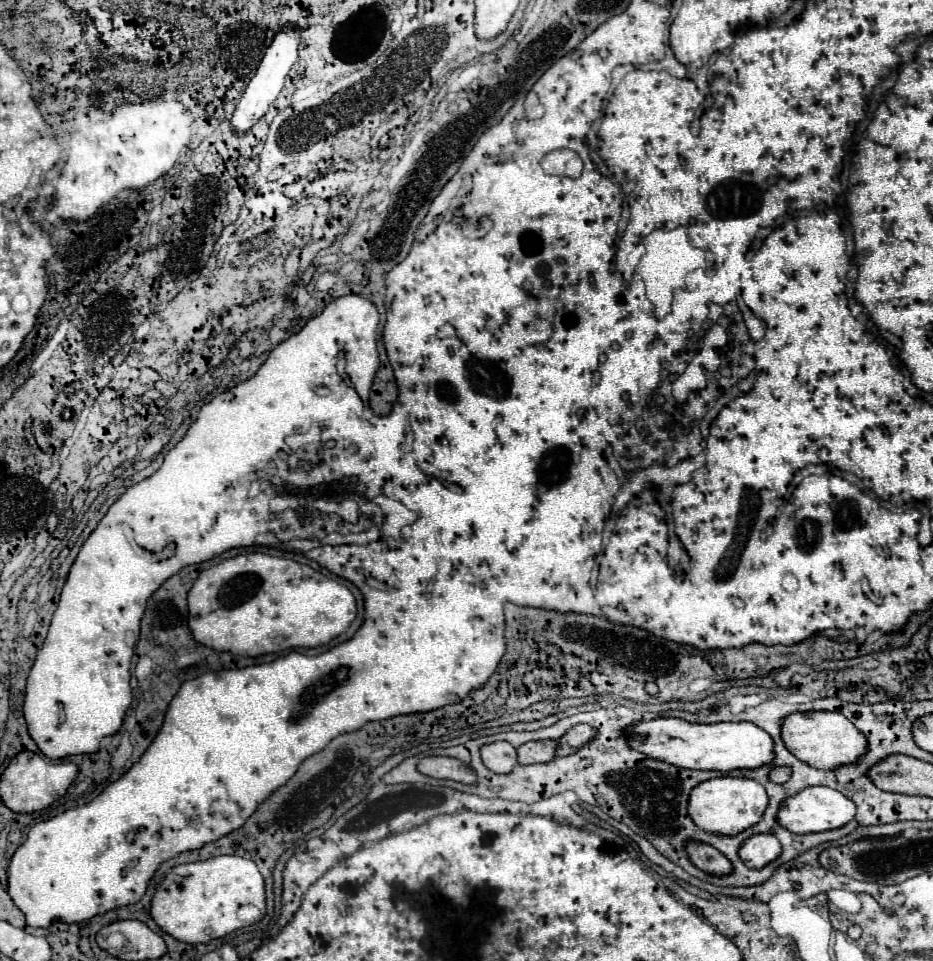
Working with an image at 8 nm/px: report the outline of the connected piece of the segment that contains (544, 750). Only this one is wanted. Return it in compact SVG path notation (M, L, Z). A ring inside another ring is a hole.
M541 740L541 742L525 742L517 748L517 762L519 764L535 764L547 762L555 756L557 742L555 740Z

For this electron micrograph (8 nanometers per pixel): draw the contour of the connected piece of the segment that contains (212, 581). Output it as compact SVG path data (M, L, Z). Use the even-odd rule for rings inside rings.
M261 552L227 558L199 574L189 596L193 638L219 652L263 656L287 648L315 648L347 630L357 616L353 594L311 566Z

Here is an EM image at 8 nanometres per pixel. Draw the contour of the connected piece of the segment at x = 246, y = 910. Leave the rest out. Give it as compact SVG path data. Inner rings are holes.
M217 856L205 862L183 864L169 870L151 900L155 924L187 944L205 944L237 928L250 926L265 914L265 886L255 862L241 856Z

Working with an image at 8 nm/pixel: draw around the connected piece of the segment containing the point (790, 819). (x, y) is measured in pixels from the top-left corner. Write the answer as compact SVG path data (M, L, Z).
M807 786L801 792L781 802L779 812L777 812L777 822L793 834L809 834L809 832L823 832L823 830L839 828L847 824L849 820L853 820L853 816L855 816L855 804L841 792L827 786Z

